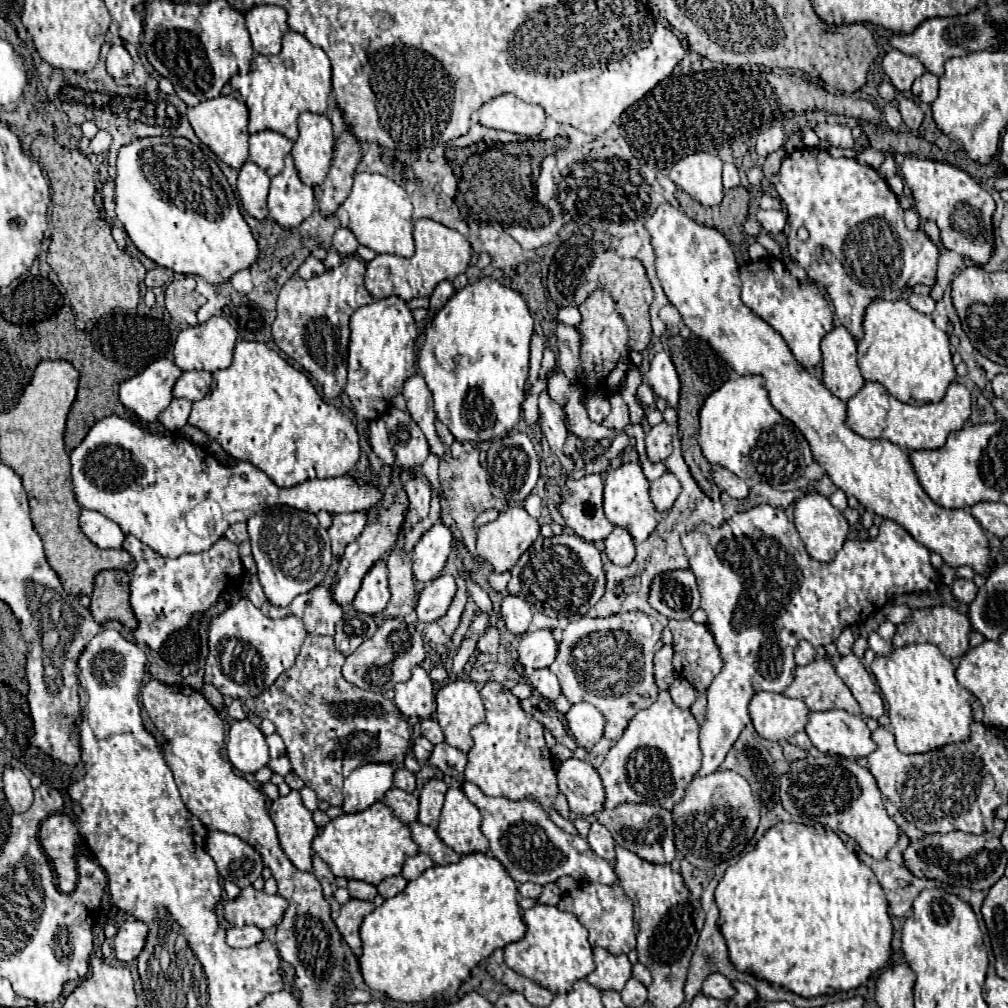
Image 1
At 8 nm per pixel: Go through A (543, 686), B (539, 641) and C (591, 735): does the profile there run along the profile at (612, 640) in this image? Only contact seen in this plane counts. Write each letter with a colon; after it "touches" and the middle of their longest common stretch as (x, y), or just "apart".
A: touches (557, 679)
B: touches (556, 652)
C: touches (596, 709)

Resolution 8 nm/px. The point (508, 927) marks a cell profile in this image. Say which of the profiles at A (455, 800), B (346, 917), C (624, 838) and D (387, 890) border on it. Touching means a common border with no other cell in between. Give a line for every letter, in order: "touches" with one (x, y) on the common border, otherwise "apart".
A: touches (475, 852)
B: touches (362, 920)
C: apart
D: touches (399, 893)

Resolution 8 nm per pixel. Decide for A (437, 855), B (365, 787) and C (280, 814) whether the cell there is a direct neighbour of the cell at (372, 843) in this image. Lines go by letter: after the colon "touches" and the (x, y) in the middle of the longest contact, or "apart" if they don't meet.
A: touches (413, 839)
B: touches (363, 810)
C: touches (313, 841)

